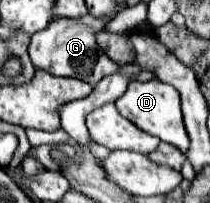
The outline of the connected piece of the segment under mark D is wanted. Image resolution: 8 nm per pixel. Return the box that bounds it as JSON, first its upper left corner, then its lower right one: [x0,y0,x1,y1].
[116,78,188,152]

